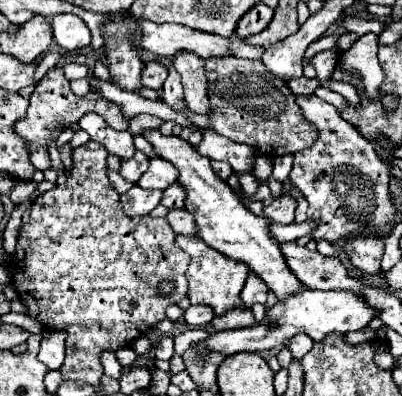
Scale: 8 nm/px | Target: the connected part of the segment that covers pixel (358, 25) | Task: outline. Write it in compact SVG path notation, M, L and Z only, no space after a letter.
M350 17L346 21L342 21L346 31L352 31L356 35L364 35L364 33L376 33L380 35L384 31L384 23L376 21L376 19L360 19L360 17Z

